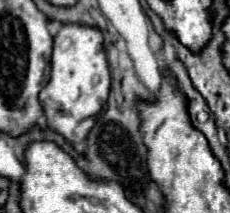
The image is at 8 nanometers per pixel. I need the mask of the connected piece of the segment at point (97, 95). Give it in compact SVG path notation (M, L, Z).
M64 24L54 38L50 80L40 92L40 102L48 120L48 128L62 134L74 146L84 142L98 116L108 106L108 92L110 70L102 46L102 32L92 26Z

